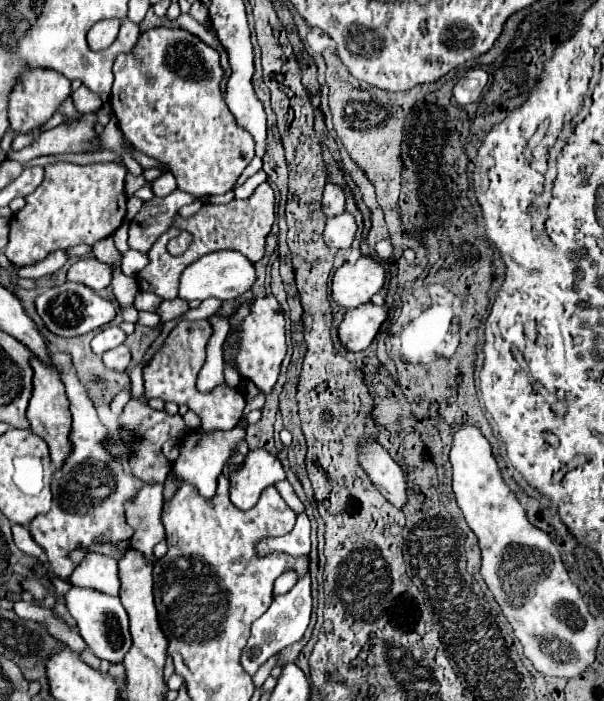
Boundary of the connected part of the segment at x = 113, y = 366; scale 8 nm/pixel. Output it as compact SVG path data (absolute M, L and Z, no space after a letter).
M118 346L114 350L108 350L102 354L102 362L108 370L126 370L130 364L130 350L126 346Z

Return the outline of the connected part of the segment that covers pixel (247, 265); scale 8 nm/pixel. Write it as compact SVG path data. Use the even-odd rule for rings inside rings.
M218 250L210 252L206 256L200 256L186 272L182 272L178 298L180 300L206 300L206 298L218 298L218 300L234 300L240 294L244 294L254 284L254 266L250 260L246 260L240 252L234 250Z

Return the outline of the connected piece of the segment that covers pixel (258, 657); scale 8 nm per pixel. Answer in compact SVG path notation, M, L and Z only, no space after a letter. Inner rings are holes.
M306 574L302 580L296 582L296 586L292 588L296 592L288 592L288 594L280 595L274 598L268 610L254 624L252 624L252 632L250 632L250 640L242 650L242 658L240 664L242 668L254 676L258 672L258 668L272 658L274 654L278 654L284 646L298 642L308 627L310 622L310 612L312 612L312 596L310 596L310 576Z

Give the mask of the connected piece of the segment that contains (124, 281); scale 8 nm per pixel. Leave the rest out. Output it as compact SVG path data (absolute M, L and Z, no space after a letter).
M116 262L110 264L110 268L112 268L112 288L114 288L112 292L116 294L116 298L118 298L122 304L126 304L126 306L134 304L134 296L136 296L136 292L138 292L136 280L134 280L134 278L126 278L126 276L120 272L120 266L116 266Z

